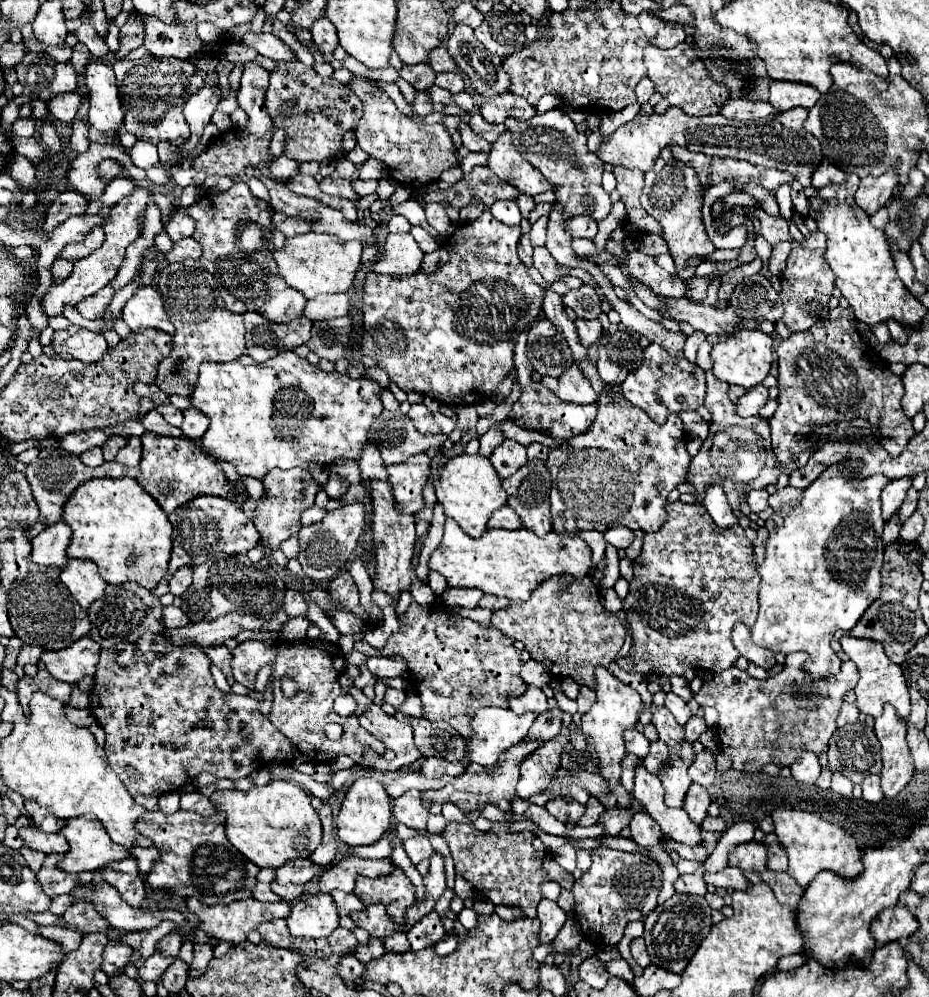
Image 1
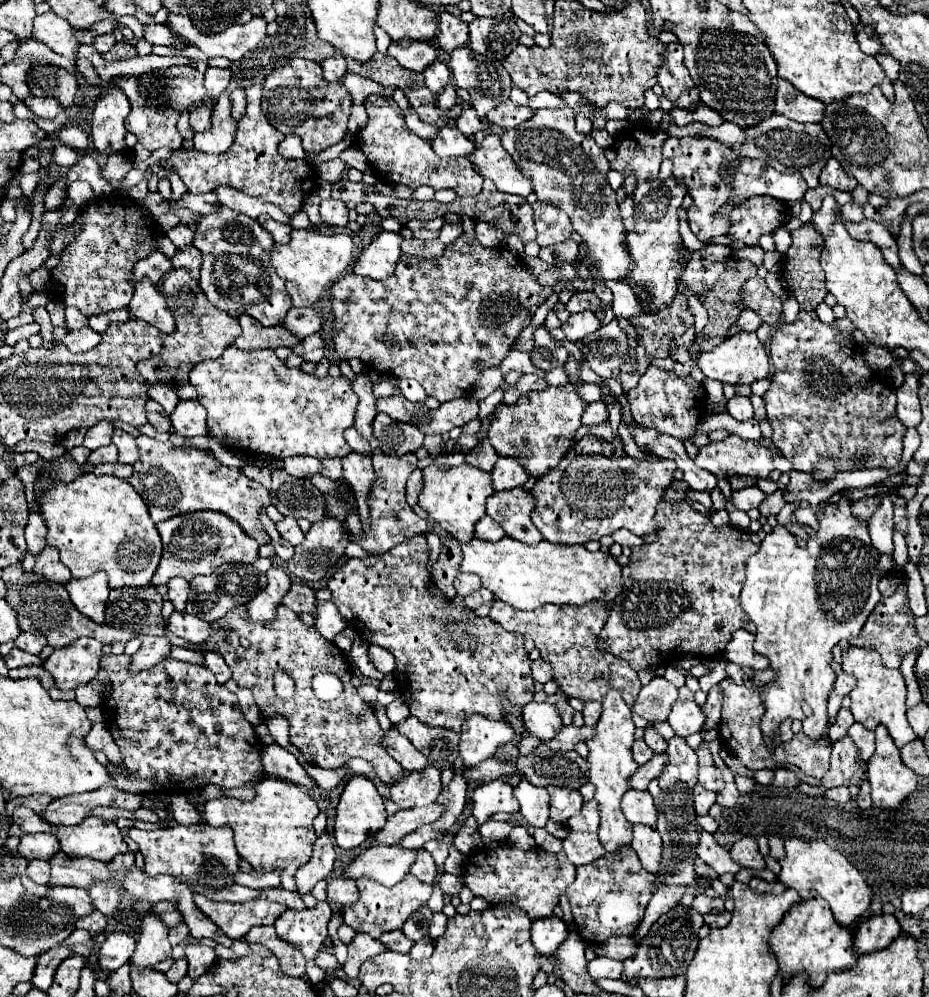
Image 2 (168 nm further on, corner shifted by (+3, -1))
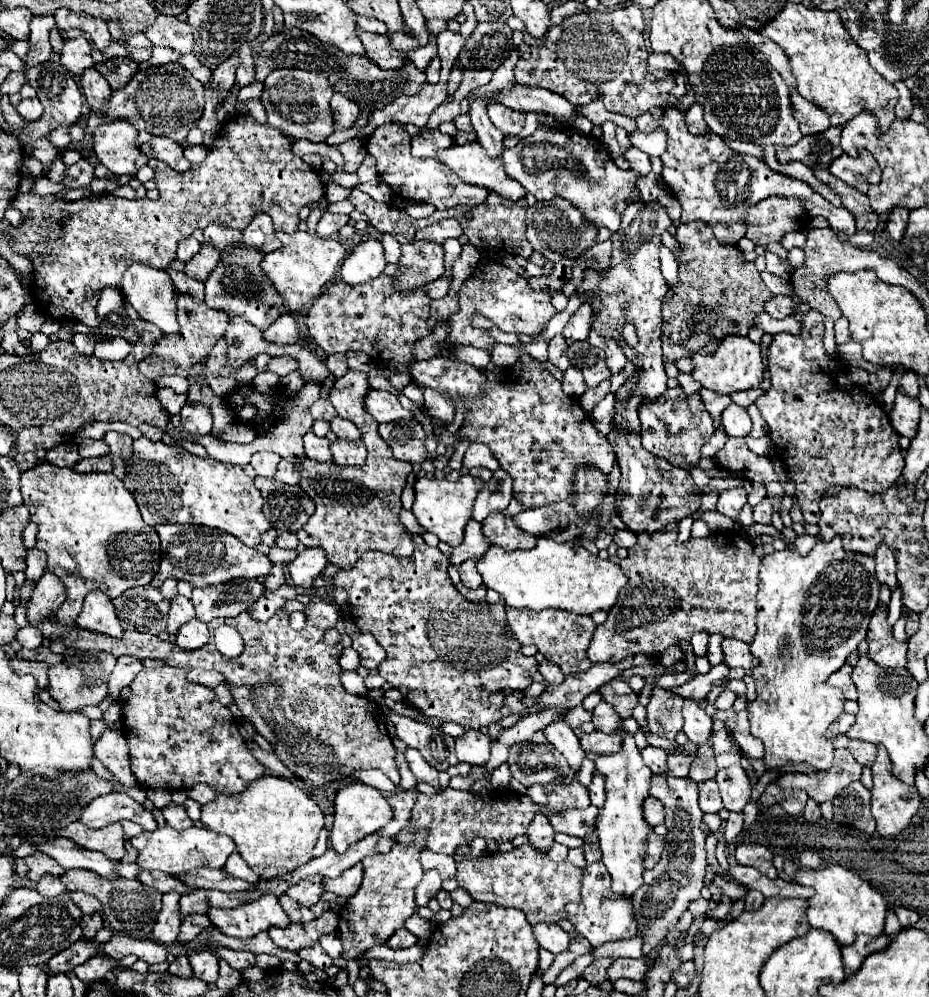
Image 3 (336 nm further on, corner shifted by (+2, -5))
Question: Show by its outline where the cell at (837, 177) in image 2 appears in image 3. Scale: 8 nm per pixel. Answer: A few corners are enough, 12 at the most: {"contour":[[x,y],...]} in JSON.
{"contour":[[867,152],[841,154],[829,172],[863,194],[881,178]]}

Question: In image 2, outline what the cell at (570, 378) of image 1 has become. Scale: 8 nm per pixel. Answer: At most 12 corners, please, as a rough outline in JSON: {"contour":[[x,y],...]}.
{"contour":[[568,386],[500,402],[498,456],[540,480],[574,448],[586,404]]}

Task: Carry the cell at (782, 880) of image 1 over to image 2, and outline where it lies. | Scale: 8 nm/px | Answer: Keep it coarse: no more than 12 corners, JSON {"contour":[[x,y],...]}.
{"contour":[[752,878],[750,890],[760,894],[782,894],[786,886]]}

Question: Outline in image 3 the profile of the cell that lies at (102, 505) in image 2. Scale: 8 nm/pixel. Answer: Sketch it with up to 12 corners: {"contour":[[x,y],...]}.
{"contour":[[113,474],[21,476],[37,548],[83,598],[147,586],[161,548]]}

